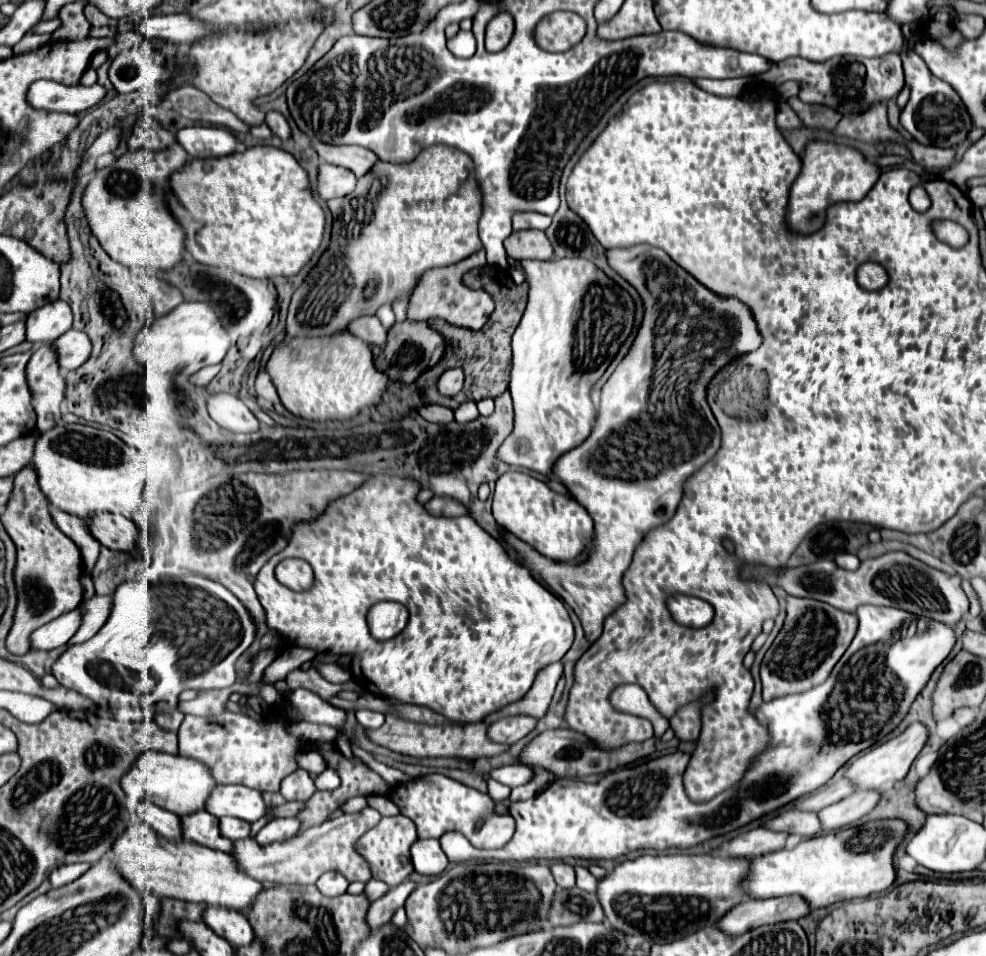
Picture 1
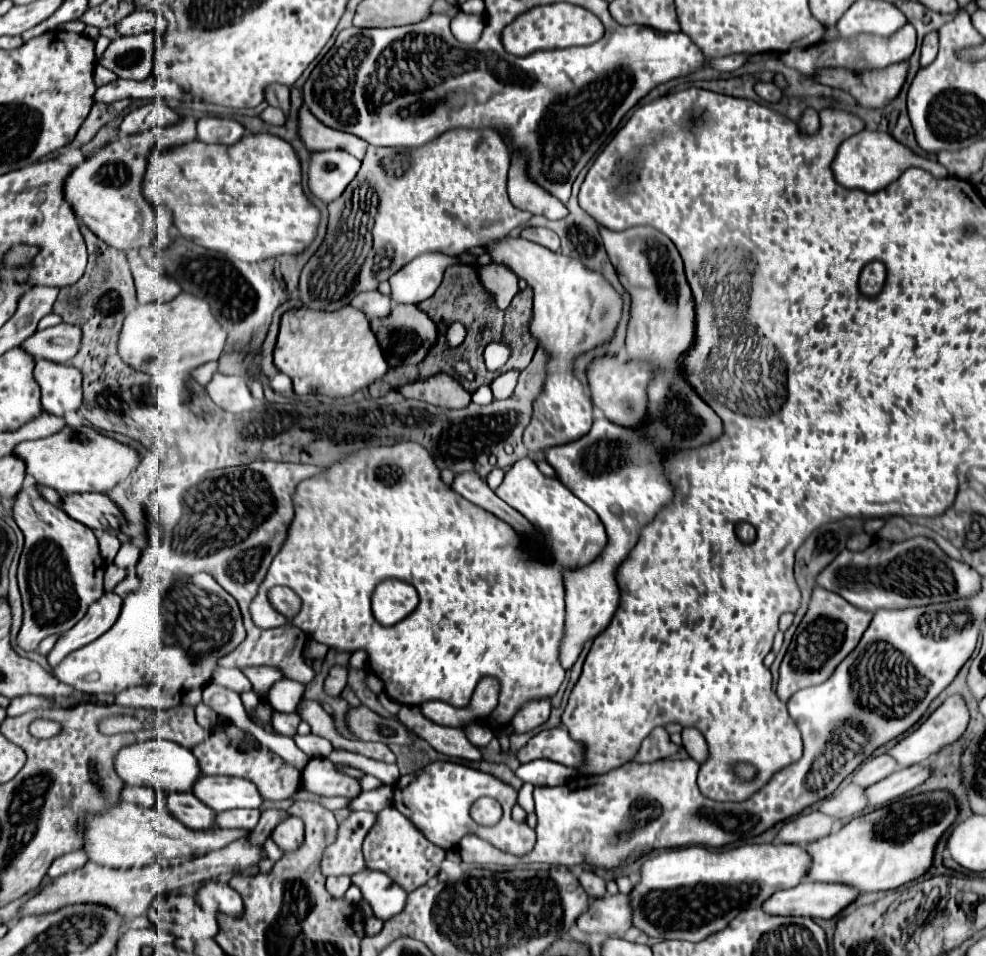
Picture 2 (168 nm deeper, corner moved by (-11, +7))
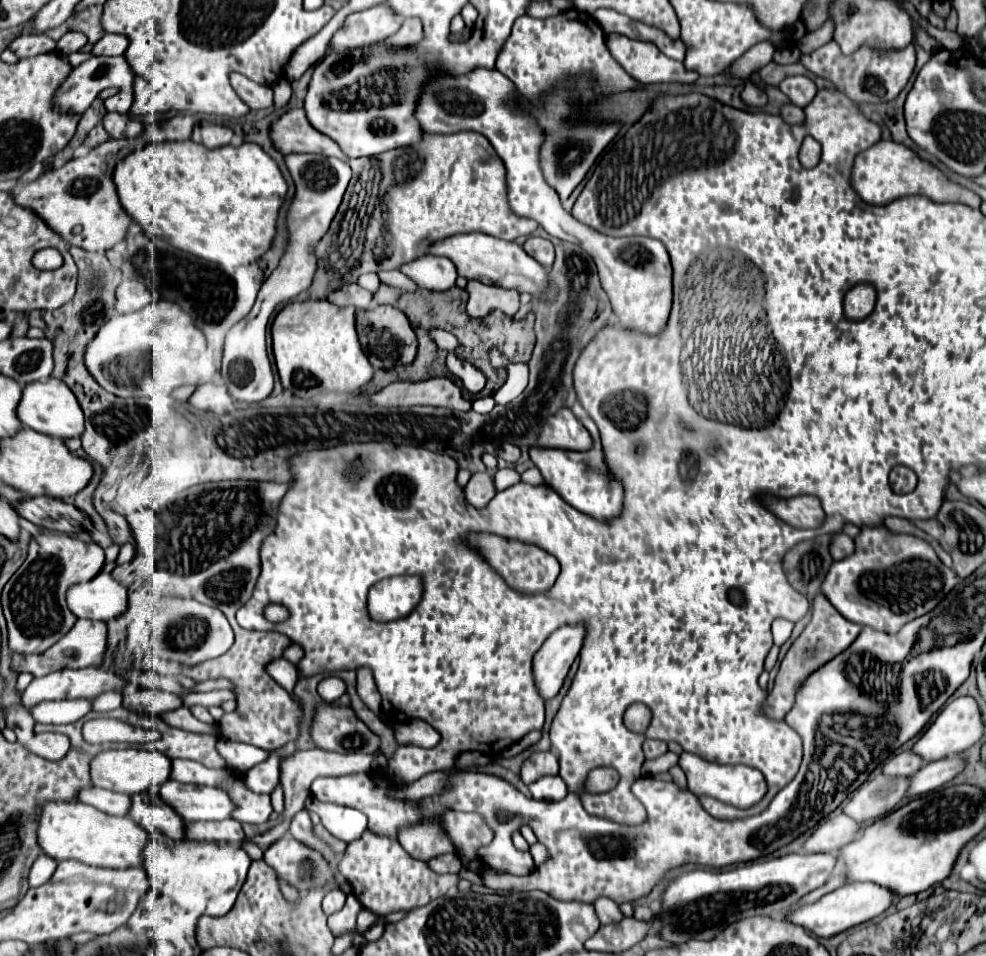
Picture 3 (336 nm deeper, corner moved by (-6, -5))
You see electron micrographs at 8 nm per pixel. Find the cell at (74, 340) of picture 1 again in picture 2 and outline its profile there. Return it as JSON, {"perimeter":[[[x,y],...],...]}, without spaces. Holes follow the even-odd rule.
{"perimeter":[[[59,323],[55,327],[35,331],[31,337],[27,337],[19,347],[23,351],[29,351],[29,355],[37,359],[47,359],[53,363],[69,365],[73,355],[77,353],[81,343],[81,329],[75,325]]]}

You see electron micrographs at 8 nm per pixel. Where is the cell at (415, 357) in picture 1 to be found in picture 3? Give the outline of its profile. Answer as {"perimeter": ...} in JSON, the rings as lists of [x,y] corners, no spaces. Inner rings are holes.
{"perimeter":[[[380,305],[370,311],[362,311],[356,315],[356,331],[362,343],[366,357],[370,359],[374,369],[392,369],[398,365],[410,365],[418,353],[418,337],[410,327],[408,317],[390,305]]]}

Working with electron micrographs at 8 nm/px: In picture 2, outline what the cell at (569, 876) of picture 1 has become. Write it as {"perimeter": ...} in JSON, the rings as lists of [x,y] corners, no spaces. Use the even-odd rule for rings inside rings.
{"perimeter":[[[589,869],[581,871],[579,881],[581,881],[581,885],[585,887],[585,891],[591,899],[599,899],[599,897],[607,895],[607,881],[601,879],[599,875],[595,875],[593,871],[589,871]]]}

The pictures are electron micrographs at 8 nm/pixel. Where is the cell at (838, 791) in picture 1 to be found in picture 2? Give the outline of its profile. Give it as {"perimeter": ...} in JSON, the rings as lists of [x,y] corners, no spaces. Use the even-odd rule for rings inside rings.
{"perimeter":[[[887,753],[879,755],[879,757],[869,757],[853,773],[853,781],[857,781],[859,785],[873,785],[879,779],[891,775],[895,769],[897,769],[897,761],[891,755],[887,755]]]}

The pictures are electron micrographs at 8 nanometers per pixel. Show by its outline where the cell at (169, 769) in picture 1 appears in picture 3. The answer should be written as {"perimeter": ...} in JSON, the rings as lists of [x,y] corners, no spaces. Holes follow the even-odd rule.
{"perimeter":[[[112,749],[112,751],[102,751],[102,755],[96,755],[94,761],[90,763],[90,775],[94,787],[126,793],[126,795],[136,795],[144,793],[154,785],[164,785],[170,781],[170,771],[172,771],[172,761],[158,753],[158,751],[148,751],[148,749]]]}

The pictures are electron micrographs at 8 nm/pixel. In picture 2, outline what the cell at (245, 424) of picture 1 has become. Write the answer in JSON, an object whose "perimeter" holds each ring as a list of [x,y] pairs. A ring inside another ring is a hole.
{"perimeter":[[[215,373],[211,383],[205,385],[209,397],[213,399],[215,405],[219,405],[221,409],[229,411],[229,413],[243,413],[243,411],[251,411],[255,401],[249,393],[247,381],[239,375],[221,375]]]}

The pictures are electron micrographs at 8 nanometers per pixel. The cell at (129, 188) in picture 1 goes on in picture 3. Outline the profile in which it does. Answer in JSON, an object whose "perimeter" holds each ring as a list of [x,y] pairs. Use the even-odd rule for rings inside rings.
{"perimeter":[[[178,115],[178,117],[172,117],[168,121],[162,121],[162,123],[152,123],[146,127],[146,131],[140,135],[140,137],[134,137],[134,139],[108,139],[106,143],[98,145],[90,155],[86,157],[80,157],[80,159],[72,159],[68,161],[64,167],[60,169],[52,169],[48,173],[44,173],[40,179],[32,181],[32,183],[18,183],[14,189],[12,189],[12,195],[14,199],[18,201],[18,205],[22,207],[30,207],[34,209],[56,233],[60,233],[66,243],[70,245],[76,245],[76,247],[82,247],[86,251],[94,251],[94,253],[106,253],[108,249],[112,249],[116,243],[124,241],[126,239],[126,231],[132,223],[132,217],[122,209],[120,205],[120,199],[118,199],[118,191],[116,191],[116,185],[114,185],[114,179],[112,179],[112,171],[114,171],[114,163],[118,157],[114,157],[116,153],[120,155],[128,155],[132,151],[138,151],[142,147],[146,147],[148,143],[162,143],[162,141],[188,141],[190,135],[192,135],[192,129],[194,129],[194,117],[192,115]]]}

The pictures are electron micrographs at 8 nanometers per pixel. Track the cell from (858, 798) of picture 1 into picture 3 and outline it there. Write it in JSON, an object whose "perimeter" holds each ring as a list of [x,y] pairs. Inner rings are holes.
{"perimeter":[[[956,755],[952,759],[940,759],[934,763],[926,763],[918,773],[914,773],[910,777],[908,789],[906,789],[906,797],[918,797],[918,795],[926,795],[930,791],[936,791],[938,787],[950,783],[958,771],[962,771],[962,757]]]}

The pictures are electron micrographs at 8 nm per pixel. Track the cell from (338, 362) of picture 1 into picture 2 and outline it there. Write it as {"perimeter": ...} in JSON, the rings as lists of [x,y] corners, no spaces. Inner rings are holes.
{"perimeter":[[[345,305],[331,313],[311,311],[307,307],[285,311],[281,317],[281,329],[279,329],[277,347],[275,347],[275,365],[281,373],[291,377],[297,395],[305,395],[307,391],[311,391],[327,397],[349,397],[355,391],[369,387],[373,381],[377,381],[387,373],[387,361],[383,359],[381,347],[375,339],[375,333],[371,331],[367,317],[351,305]]]}

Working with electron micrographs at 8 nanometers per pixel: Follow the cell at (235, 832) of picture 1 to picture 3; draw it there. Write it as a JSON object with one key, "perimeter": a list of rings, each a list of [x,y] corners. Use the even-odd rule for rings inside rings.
{"perimeter":[[[226,819],[218,823],[188,823],[186,839],[192,841],[226,841],[226,843],[240,843],[244,839],[242,823],[236,819]]]}

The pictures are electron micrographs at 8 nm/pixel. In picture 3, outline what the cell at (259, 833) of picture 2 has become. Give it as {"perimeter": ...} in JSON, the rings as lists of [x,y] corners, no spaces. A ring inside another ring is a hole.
{"perimeter":[[[186,839],[174,843],[174,847],[166,847],[154,841],[144,847],[144,867],[148,877],[164,879],[170,897],[182,909],[210,917],[222,917],[232,909],[250,863],[252,859],[248,853],[242,847],[234,847],[230,843],[222,843],[222,847],[218,847],[218,843],[194,843]]]}

